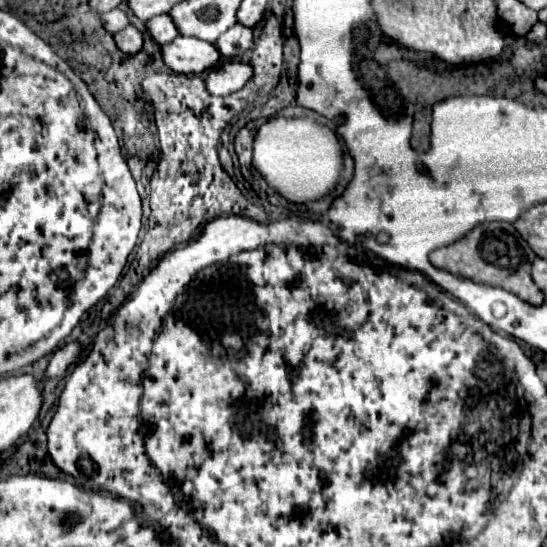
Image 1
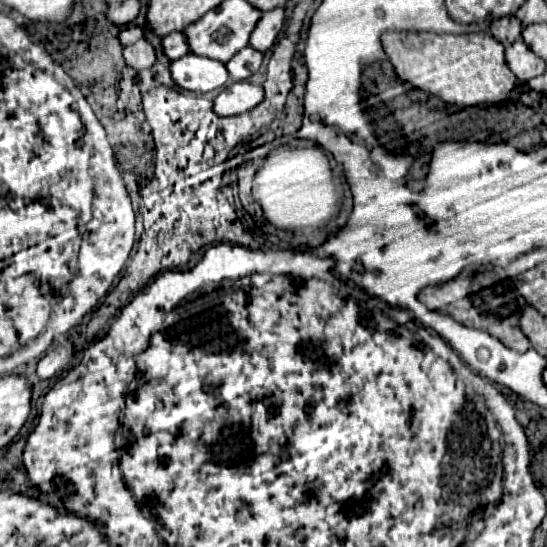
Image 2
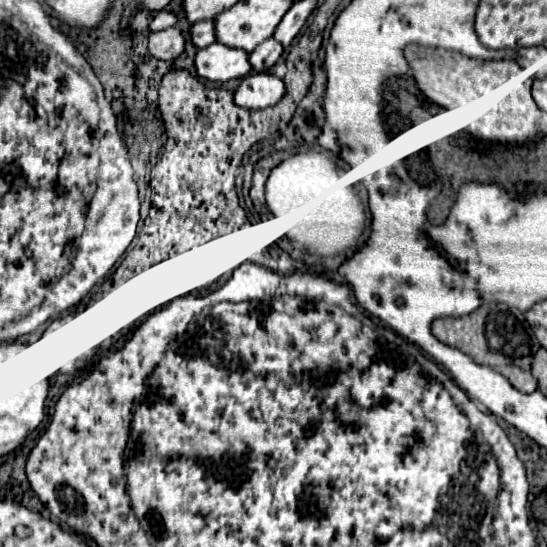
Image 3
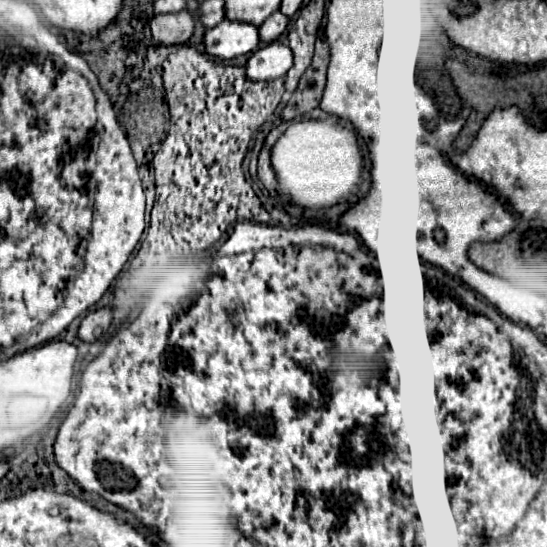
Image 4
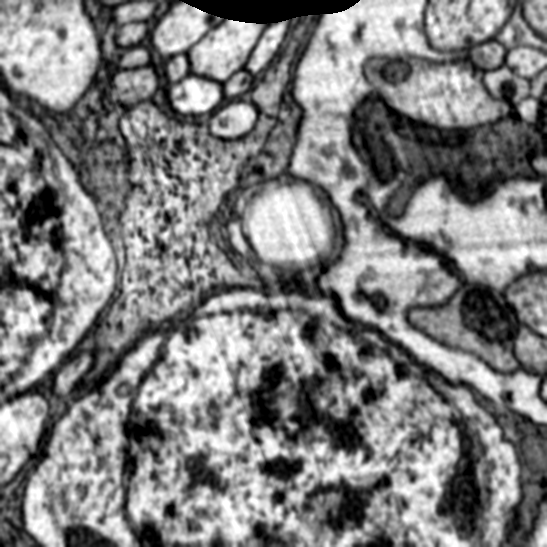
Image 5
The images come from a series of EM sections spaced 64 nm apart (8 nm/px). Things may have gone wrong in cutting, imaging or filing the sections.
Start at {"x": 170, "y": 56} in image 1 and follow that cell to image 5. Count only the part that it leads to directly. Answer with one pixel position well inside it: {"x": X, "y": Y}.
{"x": 194, "y": 95}

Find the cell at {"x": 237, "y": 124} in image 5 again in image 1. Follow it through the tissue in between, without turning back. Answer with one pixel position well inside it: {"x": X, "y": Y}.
{"x": 231, "y": 78}

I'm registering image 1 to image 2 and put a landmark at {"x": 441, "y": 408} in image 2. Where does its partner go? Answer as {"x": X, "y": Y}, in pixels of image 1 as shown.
{"x": 460, "y": 366}

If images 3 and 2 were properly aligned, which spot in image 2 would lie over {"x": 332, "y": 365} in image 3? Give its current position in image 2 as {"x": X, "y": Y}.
{"x": 321, "y": 338}

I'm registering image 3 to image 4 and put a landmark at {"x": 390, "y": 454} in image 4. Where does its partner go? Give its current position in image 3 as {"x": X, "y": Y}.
{"x": 350, "y": 508}

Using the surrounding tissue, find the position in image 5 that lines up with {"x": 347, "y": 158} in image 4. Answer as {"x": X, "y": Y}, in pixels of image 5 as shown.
{"x": 317, "y": 221}

